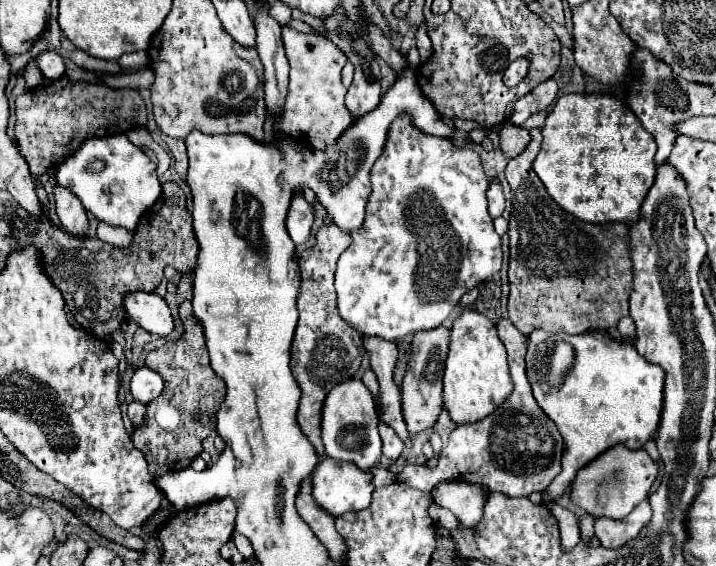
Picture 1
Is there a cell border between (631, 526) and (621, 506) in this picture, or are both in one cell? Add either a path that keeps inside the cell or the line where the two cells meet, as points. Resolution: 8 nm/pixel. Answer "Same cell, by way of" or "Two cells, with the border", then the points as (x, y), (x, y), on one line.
Two cells, with the border (594, 519), (610, 518), (612, 521), (623, 521), (639, 504), (641, 504), (641, 502), (648, 501)

